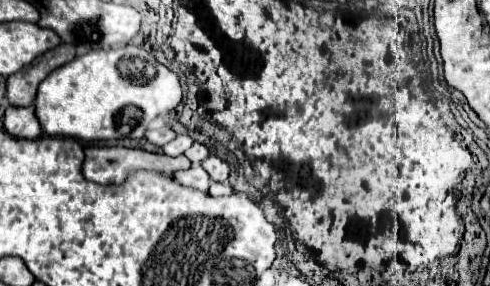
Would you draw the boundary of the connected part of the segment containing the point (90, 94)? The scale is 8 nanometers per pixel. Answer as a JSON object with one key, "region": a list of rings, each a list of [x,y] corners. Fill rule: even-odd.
{"region":[[[96,49],[52,71],[40,83],[34,101],[42,131],[52,137],[74,137],[78,141],[112,141],[122,137],[140,139],[154,117],[176,109],[182,101],[182,83],[174,71],[152,57],[148,63],[156,67],[154,79],[146,85],[136,85],[120,75],[118,61],[122,57],[130,57],[128,49]]]}

